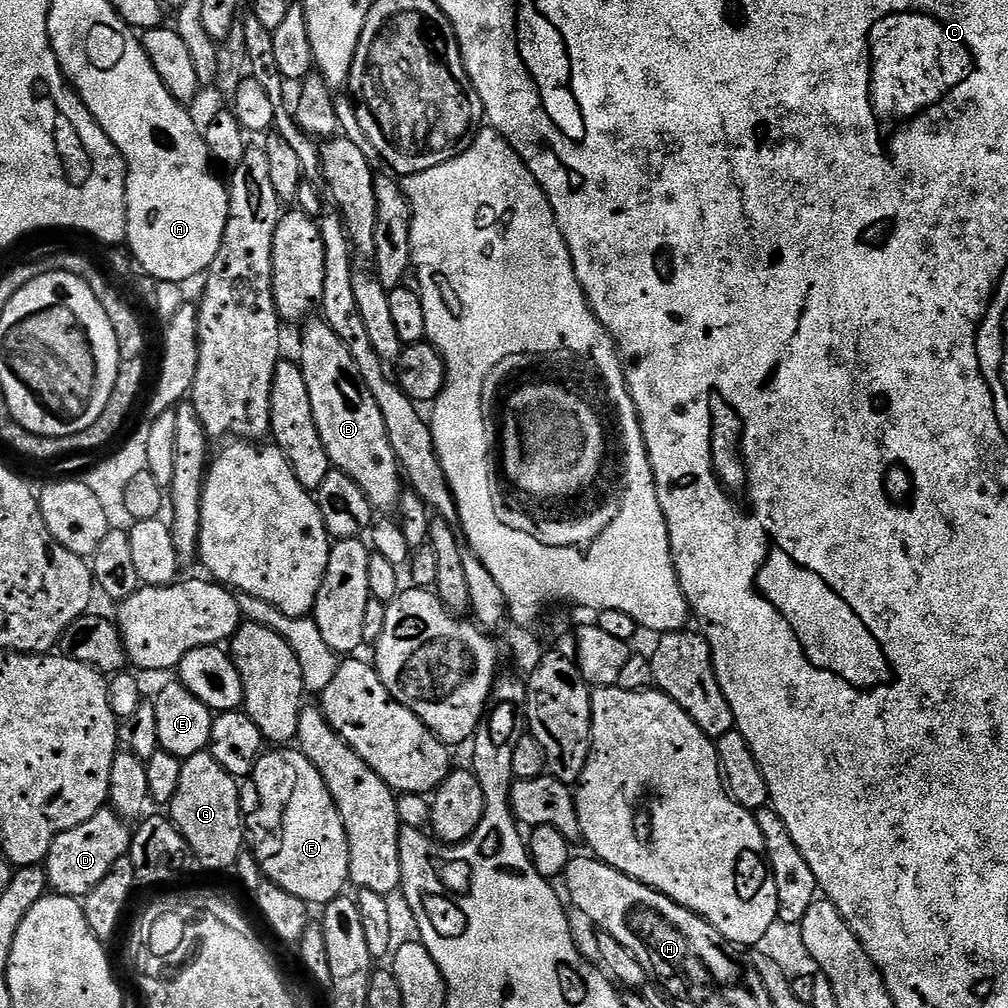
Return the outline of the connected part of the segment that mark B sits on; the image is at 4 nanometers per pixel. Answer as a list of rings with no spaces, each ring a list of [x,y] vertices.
[[[309,318],[303,321],[303,328],[298,363],[302,378],[306,378],[306,390],[310,390],[314,426],[318,426],[328,461],[335,471],[358,482],[362,494],[366,494],[373,509],[395,509],[402,493],[402,469],[390,446],[386,422],[382,422],[382,410],[378,410],[374,394],[370,394],[366,382],[362,382],[362,374],[358,374],[358,366],[354,366],[350,350],[342,346],[342,338],[330,330],[325,320]]]

